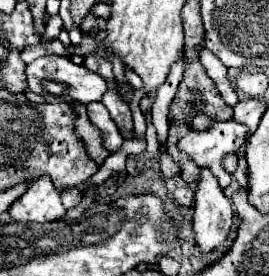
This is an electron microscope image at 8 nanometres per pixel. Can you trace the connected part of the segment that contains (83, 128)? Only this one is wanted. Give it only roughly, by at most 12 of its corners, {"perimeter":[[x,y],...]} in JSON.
{"perimeter":[[70,102],[76,110],[76,136],[90,158],[102,166],[110,152],[102,132],[90,122],[82,102]]}

